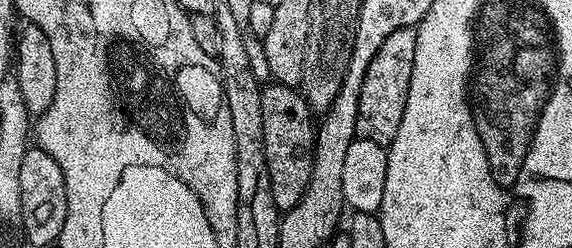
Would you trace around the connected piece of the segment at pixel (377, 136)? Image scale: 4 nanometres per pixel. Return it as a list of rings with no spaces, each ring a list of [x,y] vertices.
[[[416,28],[400,29],[383,39],[383,47],[371,59],[367,75],[363,75],[363,91],[359,91],[359,115],[355,119],[357,137],[373,144],[388,146],[403,123],[403,107],[411,83],[411,67],[415,61]]]

